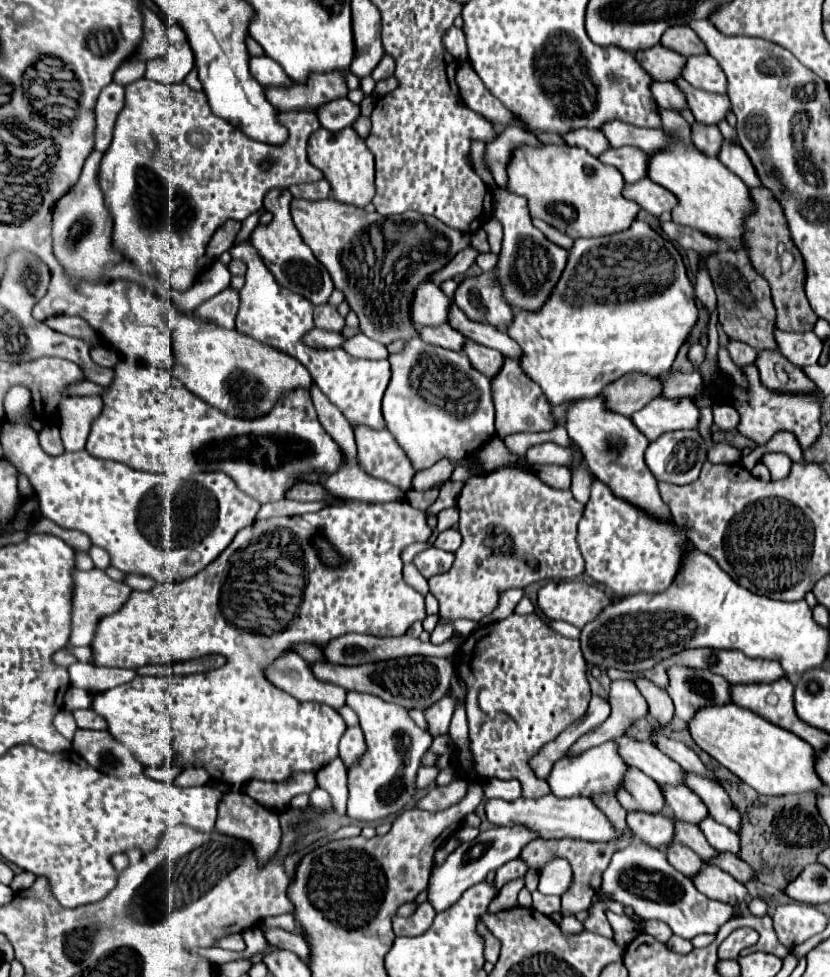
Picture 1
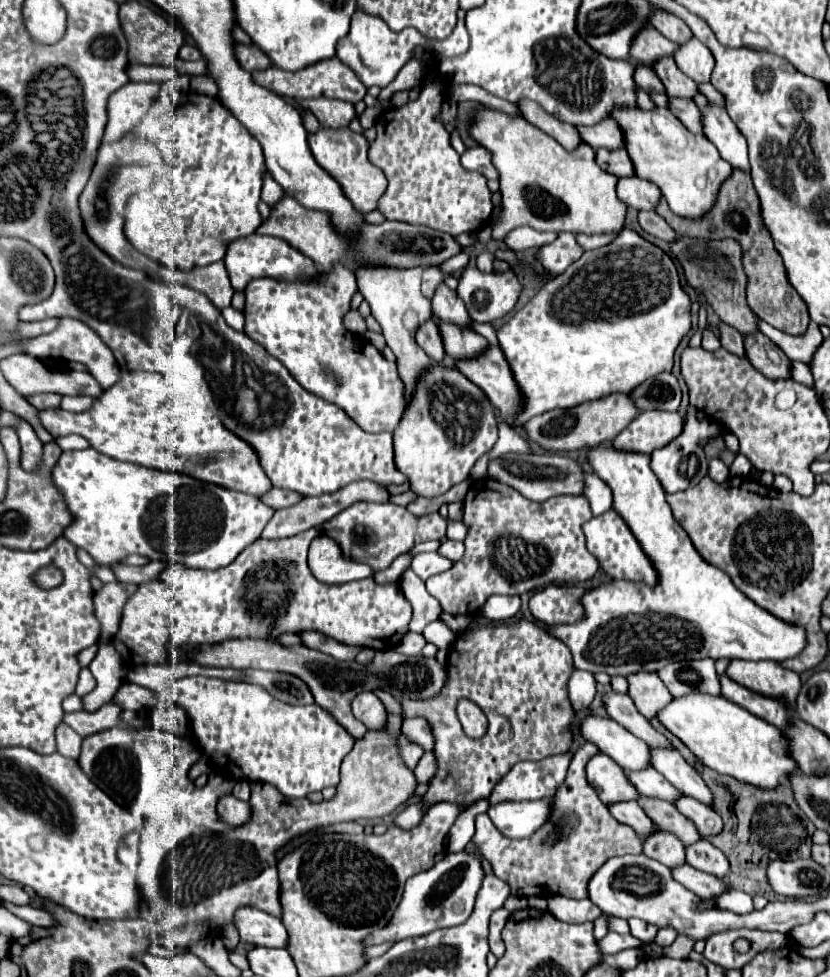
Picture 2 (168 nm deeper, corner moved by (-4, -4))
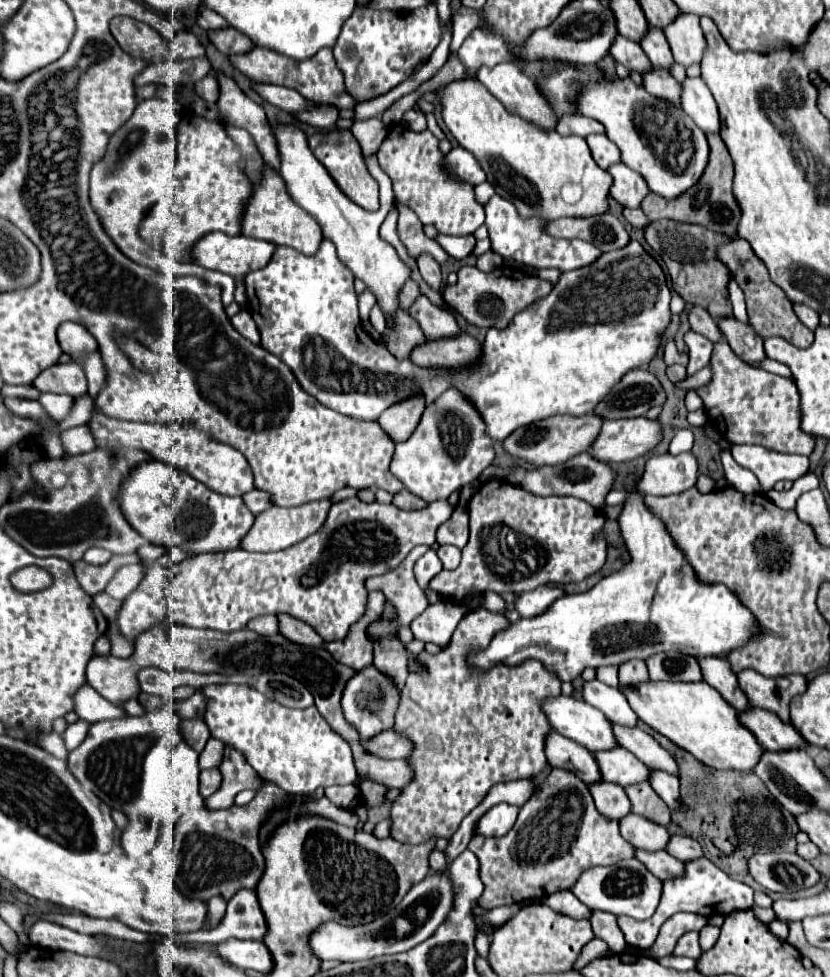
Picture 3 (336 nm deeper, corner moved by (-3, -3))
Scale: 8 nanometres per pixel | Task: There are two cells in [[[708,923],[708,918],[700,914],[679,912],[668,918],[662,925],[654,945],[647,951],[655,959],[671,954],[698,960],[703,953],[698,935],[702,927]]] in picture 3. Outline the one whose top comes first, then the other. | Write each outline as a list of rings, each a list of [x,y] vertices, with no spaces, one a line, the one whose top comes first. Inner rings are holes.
[[[679,912],[668,918],[662,925],[654,945],[647,951],[655,959],[673,954],[674,946],[685,933],[690,931],[700,932],[708,923],[708,918],[700,914]]]
[[[697,931],[685,933],[681,939],[678,939],[676,946],[674,946],[673,955],[682,955],[684,957],[691,957],[691,959],[698,960],[699,954],[703,953],[698,943],[698,935],[699,933]]]

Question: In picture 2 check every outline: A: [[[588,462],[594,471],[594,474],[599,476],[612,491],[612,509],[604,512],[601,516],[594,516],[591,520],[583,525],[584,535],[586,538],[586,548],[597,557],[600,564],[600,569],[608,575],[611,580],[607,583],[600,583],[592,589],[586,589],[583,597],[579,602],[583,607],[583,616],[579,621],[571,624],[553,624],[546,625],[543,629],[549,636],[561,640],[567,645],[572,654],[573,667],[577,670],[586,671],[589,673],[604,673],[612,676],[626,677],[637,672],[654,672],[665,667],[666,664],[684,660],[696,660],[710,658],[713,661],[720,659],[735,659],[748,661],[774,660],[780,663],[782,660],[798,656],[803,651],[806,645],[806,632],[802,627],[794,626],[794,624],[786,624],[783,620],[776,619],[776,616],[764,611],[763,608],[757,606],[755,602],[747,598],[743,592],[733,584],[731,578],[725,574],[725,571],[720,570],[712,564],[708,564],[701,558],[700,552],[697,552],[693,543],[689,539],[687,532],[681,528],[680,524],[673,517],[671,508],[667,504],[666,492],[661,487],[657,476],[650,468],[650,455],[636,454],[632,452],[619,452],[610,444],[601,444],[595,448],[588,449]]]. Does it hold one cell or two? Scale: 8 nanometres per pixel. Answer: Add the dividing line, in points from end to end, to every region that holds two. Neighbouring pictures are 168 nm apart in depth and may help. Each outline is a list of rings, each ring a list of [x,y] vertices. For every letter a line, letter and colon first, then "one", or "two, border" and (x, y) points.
A: two, border (612, 508), (651, 562), (656, 572), (656, 582), (649, 585), (624, 578), (611, 579)

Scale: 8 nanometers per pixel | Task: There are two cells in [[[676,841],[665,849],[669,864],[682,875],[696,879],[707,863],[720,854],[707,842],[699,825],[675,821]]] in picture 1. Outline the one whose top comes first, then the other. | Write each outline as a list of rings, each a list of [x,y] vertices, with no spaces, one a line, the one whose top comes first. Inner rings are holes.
[[[675,821],[675,829],[676,842],[684,844],[686,848],[691,848],[704,862],[711,863],[712,859],[716,859],[716,856],[720,854],[707,842],[703,831],[699,829],[699,825]]]
[[[676,841],[669,844],[669,847],[665,849],[665,854],[669,859],[669,864],[690,879],[696,879],[702,868],[707,864],[691,848],[686,848],[684,844]]]

